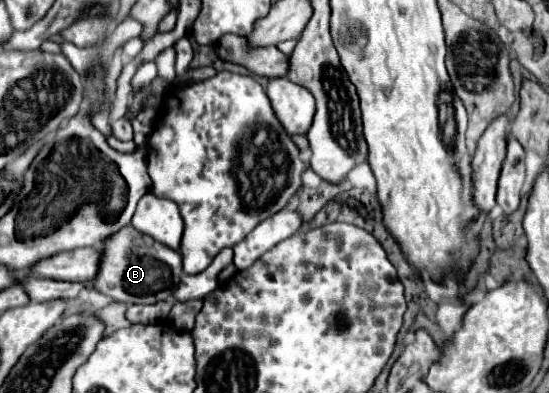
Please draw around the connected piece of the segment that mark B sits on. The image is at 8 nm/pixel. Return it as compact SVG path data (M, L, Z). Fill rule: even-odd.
M127 225L125 229L115 233L111 239L107 239L103 247L101 269L95 279L95 289L127 305L159 303L169 299L175 293L181 281L181 275L183 275L181 255L175 249L163 243L157 243L149 235L143 235L131 229L131 225Z

